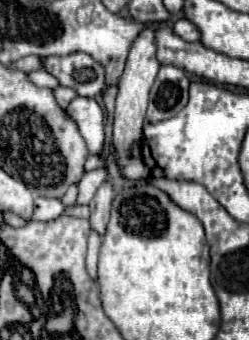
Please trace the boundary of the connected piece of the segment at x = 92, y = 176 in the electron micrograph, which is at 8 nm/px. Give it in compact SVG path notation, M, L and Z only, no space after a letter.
M105 168L87 172L87 174L81 178L81 182L79 182L79 196L77 196L77 200L75 200L75 206L77 206L77 204L87 204L87 202L93 198L93 194L97 192L99 184L105 182L105 180L107 180L107 170L105 170Z

